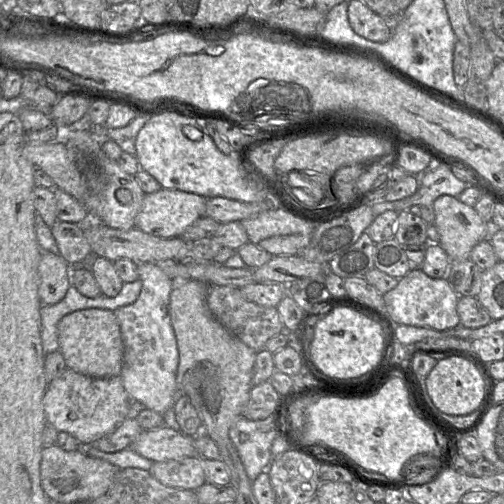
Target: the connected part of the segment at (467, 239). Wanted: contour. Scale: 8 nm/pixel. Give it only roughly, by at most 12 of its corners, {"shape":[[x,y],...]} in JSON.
{"shape":[[457,197],[434,201],[434,225],[450,261],[468,260],[491,222]]}

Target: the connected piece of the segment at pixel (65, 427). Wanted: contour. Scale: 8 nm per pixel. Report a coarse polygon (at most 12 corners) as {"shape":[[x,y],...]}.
{"shape":[[67,368],[47,386],[47,425],[91,445],[127,419],[120,375]]}

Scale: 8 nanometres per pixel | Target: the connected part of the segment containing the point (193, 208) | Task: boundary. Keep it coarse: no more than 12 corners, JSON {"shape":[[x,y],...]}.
{"shape":[[162,187],[145,195],[135,227],[180,237],[207,199]]}

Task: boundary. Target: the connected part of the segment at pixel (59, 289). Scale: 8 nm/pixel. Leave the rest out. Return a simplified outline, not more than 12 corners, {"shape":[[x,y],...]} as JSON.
{"shape":[[41,249],[38,292],[55,305],[71,286],[60,254]]}

